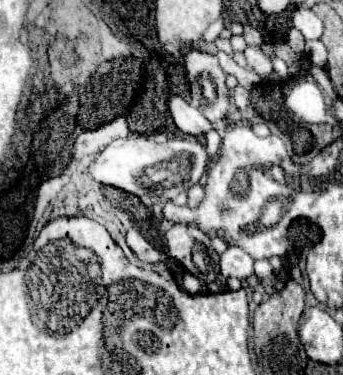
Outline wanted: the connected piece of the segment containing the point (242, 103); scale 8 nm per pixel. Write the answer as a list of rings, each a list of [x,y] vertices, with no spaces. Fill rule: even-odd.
[[[238,85],[238,87],[234,89],[234,103],[236,103],[238,109],[246,109],[246,107],[250,105],[250,91],[248,91],[246,87]]]

